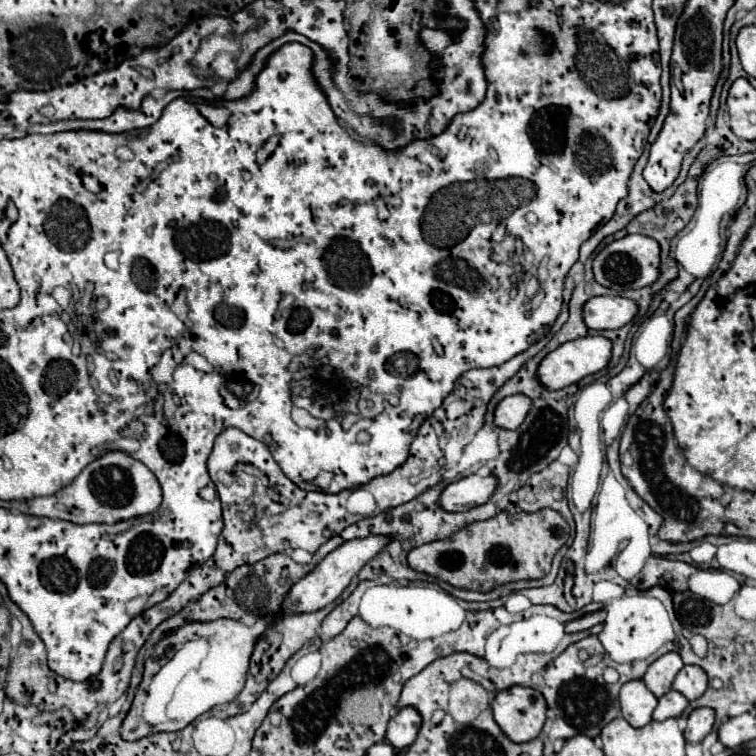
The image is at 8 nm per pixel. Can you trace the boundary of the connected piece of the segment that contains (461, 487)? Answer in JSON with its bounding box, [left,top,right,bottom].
[439,475,497,513]

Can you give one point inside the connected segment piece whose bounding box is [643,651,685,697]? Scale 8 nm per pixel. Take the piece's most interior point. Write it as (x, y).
(660, 675)

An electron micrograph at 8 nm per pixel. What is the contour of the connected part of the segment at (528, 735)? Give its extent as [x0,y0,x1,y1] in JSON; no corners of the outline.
[491,685,547,743]

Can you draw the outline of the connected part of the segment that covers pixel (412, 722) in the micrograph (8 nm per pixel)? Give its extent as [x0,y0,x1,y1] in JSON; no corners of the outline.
[387,707,421,749]

